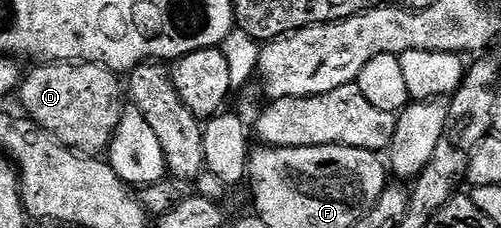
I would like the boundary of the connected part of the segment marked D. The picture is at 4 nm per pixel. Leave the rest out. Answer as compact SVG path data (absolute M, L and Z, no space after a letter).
M46 62L32 69L22 77L19 87L21 106L25 109L22 111L72 150L86 156L104 155L121 114L127 109L122 83L117 83L118 75L94 62Z

